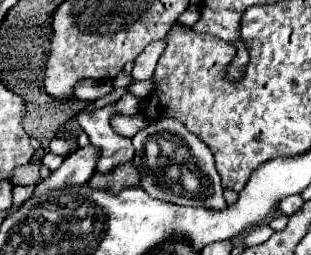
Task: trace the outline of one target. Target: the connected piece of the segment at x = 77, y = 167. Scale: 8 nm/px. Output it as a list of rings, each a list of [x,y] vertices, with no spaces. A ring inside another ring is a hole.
[[[93,144],[79,148],[77,152],[73,152],[71,156],[65,158],[65,162],[61,164],[59,170],[51,172],[51,176],[47,180],[43,180],[35,188],[33,194],[37,196],[37,194],[43,194],[43,192],[53,190],[53,188],[63,188],[67,184],[89,182],[89,178],[95,174],[97,160],[99,160],[99,148],[95,148]]]

